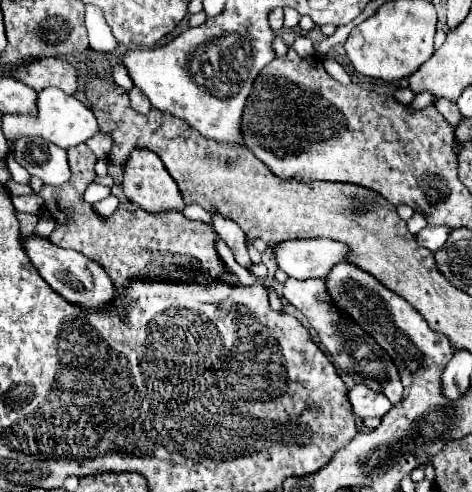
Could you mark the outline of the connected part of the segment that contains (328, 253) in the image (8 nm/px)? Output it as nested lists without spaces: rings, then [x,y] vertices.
[[[330,238],[288,240],[274,246],[276,264],[292,278],[326,278],[338,262],[348,262],[350,248]]]

